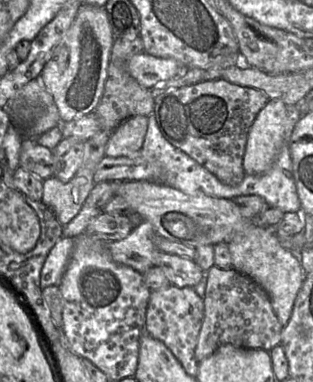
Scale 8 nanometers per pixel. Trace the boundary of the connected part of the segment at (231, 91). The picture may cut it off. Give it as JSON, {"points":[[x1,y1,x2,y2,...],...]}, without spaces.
{"points":[[219,78,181,88,164,89,164,92,155,98,153,115,162,135,170,144,194,159,223,184,236,186,245,176,243,156,249,129,268,100,258,89,236,85]]}

